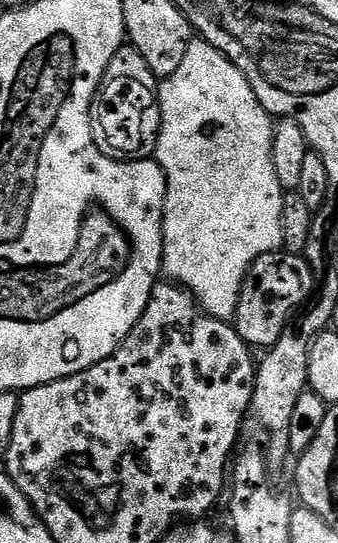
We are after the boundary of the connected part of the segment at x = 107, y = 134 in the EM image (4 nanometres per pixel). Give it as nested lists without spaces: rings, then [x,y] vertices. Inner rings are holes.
[[[125,44],[114,52],[96,97],[92,100],[92,135],[103,154],[119,162],[142,162],[156,152],[160,135],[160,91],[142,52]]]

